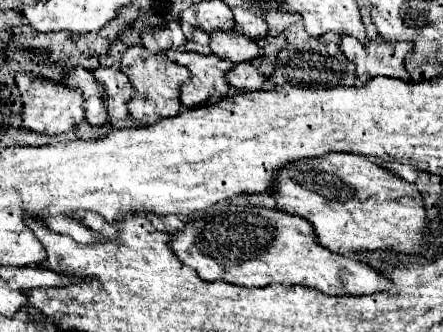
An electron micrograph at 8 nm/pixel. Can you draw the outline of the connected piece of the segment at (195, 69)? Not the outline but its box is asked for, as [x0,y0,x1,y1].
[171,52,233,108]

